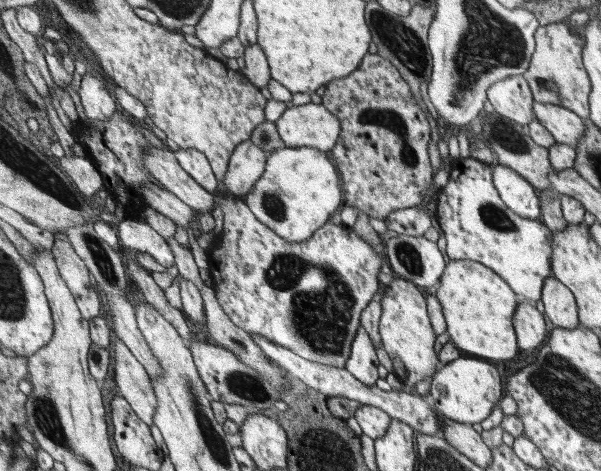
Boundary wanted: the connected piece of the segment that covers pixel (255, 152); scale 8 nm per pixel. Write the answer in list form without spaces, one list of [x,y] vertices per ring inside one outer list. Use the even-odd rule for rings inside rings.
[[[251,139],[242,142],[230,160],[225,186],[233,195],[248,195],[265,174],[269,153]]]

